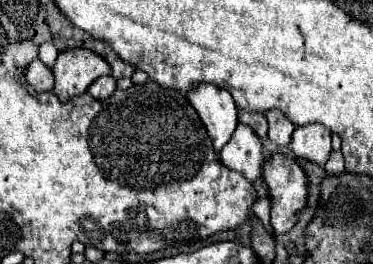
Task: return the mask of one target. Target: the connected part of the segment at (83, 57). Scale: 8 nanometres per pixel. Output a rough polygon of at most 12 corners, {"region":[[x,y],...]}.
{"region":[[91,50],[59,52],[53,94],[61,102],[111,74]]}

